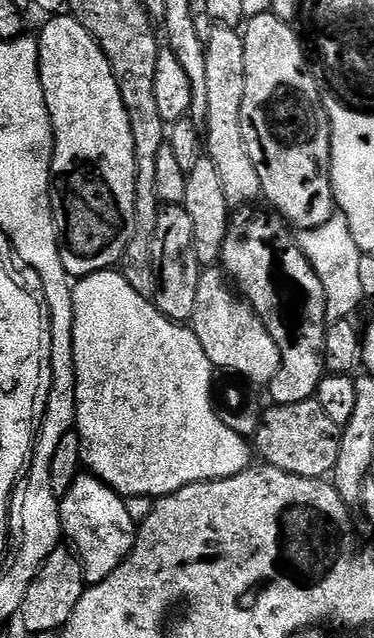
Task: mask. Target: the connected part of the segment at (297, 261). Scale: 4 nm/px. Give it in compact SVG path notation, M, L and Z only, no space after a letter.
M284 231L284 241L280 239L280 245L274 243L274 247L276 257L268 257L272 266L270 277L246 279L241 292L280 347L280 371L270 380L269 400L276 405L291 405L311 400L327 374L324 359L324 335L328 324L326 296L320 275L316 275L312 263L308 263L304 251L289 232Z

